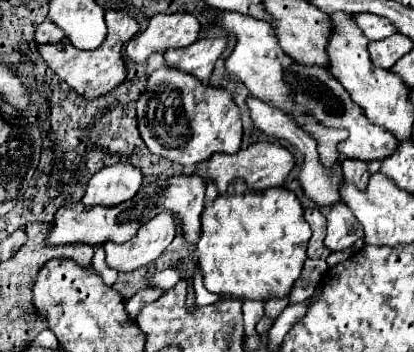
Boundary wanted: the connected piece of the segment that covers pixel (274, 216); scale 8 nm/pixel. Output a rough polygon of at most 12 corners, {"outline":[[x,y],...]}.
{"outline":[[285,187],[219,195],[197,263],[227,299],[287,297],[311,229]]}

